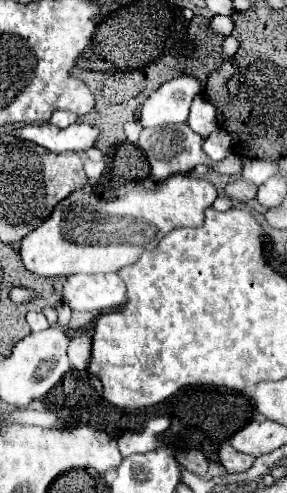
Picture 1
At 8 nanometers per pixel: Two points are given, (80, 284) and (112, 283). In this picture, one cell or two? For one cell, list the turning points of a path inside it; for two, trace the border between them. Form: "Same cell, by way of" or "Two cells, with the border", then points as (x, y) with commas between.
Same cell, by way of (97, 289)

